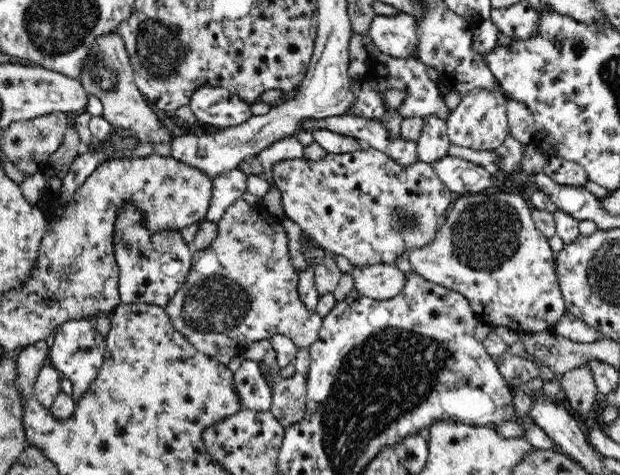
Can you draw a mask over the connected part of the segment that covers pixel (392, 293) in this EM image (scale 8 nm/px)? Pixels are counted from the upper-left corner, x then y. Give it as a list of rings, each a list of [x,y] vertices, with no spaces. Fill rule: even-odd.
[[[394,265],[354,268],[351,273],[355,290],[374,301],[396,298],[406,287],[406,273]]]

